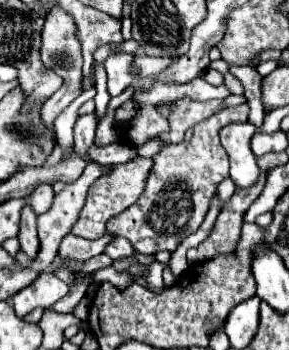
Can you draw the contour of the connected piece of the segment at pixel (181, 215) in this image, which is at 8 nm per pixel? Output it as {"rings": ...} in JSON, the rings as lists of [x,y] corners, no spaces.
{"rings":[[[247,104],[229,106],[213,114],[211,118],[199,122],[195,126],[191,142],[165,146],[153,158],[155,166],[149,174],[147,188],[139,202],[113,216],[107,222],[107,232],[127,238],[133,244],[133,248],[141,254],[155,254],[159,250],[175,252],[179,242],[201,226],[209,210],[209,202],[215,194],[215,188],[221,180],[229,176],[229,158],[219,142],[219,130],[231,122],[247,122],[247,114]]]}

